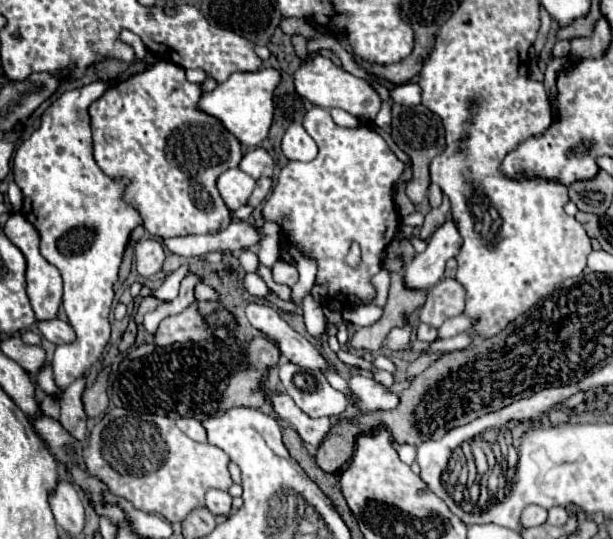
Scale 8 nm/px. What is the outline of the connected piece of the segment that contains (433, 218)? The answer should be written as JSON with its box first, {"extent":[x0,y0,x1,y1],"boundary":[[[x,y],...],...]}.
{"extent":[420,196,450,240],"boundary":[[[444,196],[444,202],[440,204],[440,208],[434,208],[426,214],[426,220],[422,224],[422,230],[420,230],[420,238],[422,240],[428,240],[432,236],[432,232],[436,230],[436,226],[442,226],[448,218],[448,212],[450,212],[450,202],[448,198]]]}

